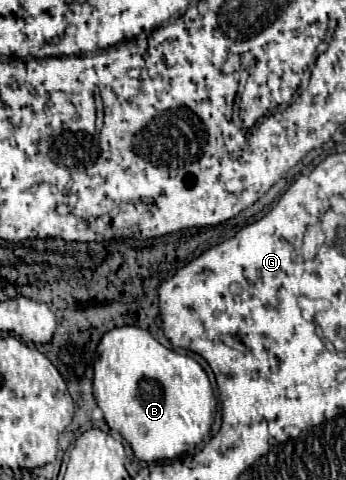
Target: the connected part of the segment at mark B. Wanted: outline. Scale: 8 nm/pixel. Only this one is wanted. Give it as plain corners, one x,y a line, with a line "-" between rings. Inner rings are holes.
122,326
106,332
98,344
98,358
94,362
94,400
104,412
104,420
112,432
120,432
132,446
134,456
144,462
170,460
178,454
192,452
214,422
216,398
212,394
210,380
202,366
170,348
164,348
148,330
138,326

